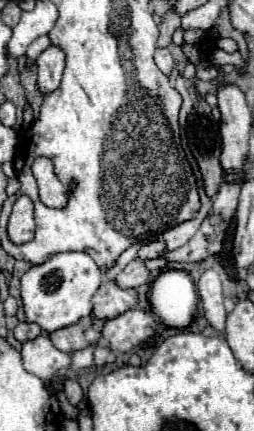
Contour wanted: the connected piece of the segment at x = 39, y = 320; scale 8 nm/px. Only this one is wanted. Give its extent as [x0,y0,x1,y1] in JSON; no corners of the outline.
[20,252,102,332]

